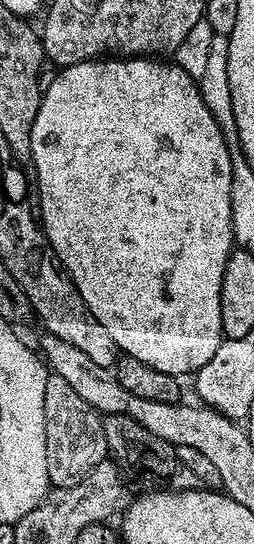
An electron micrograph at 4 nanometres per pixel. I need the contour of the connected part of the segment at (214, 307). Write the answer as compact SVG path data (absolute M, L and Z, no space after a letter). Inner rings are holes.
M107 57L102 61L88 61L62 68L48 87L46 84L39 101L37 121L33 121L30 166L35 167L35 179L39 182L37 215L43 233L55 250L55 258L71 276L71 283L85 301L87 311L93 313L101 325L105 325L109 337L113 337L126 358L145 361L145 365L153 365L153 369L161 369L161 373L184 377L200 371L213 353L217 353L225 338L221 325L221 281L227 258L233 250L230 213L233 173L225 137L201 97L198 82L193 75L191 79L189 72L163 62L167 61L156 61L151 57Z

